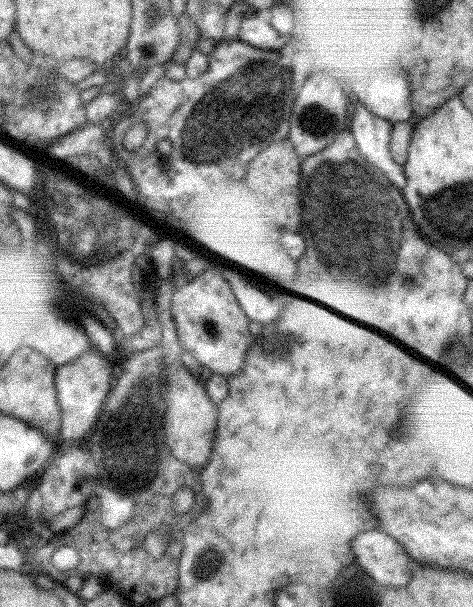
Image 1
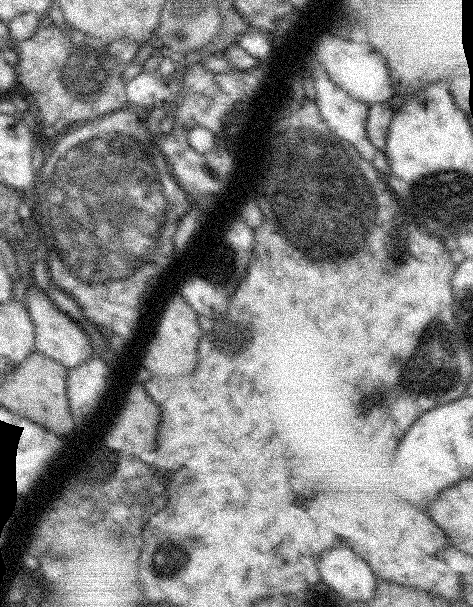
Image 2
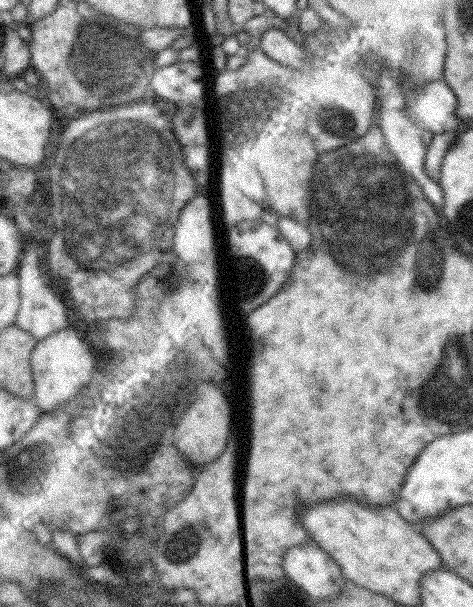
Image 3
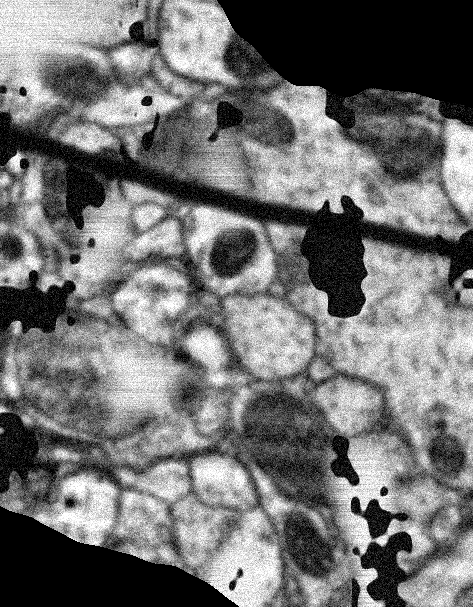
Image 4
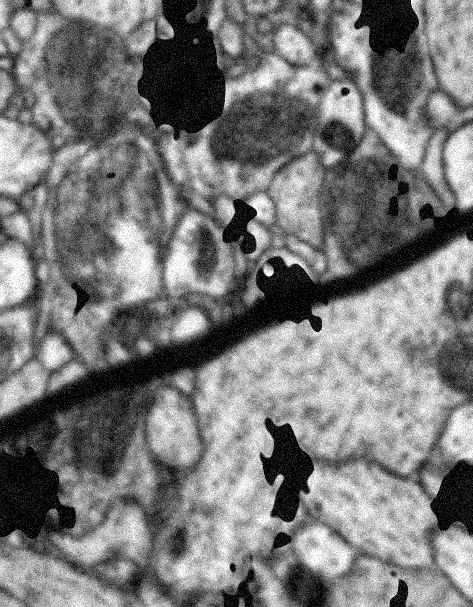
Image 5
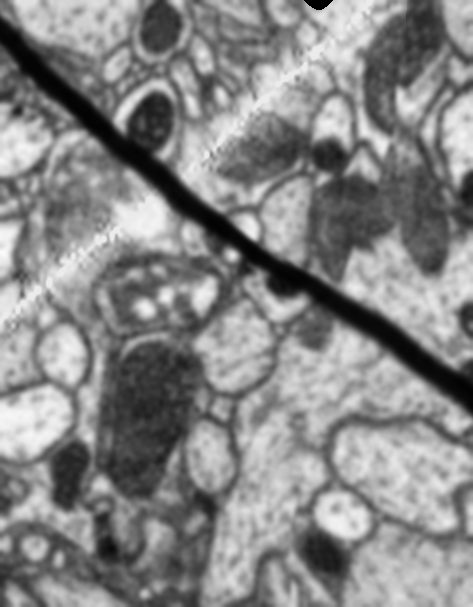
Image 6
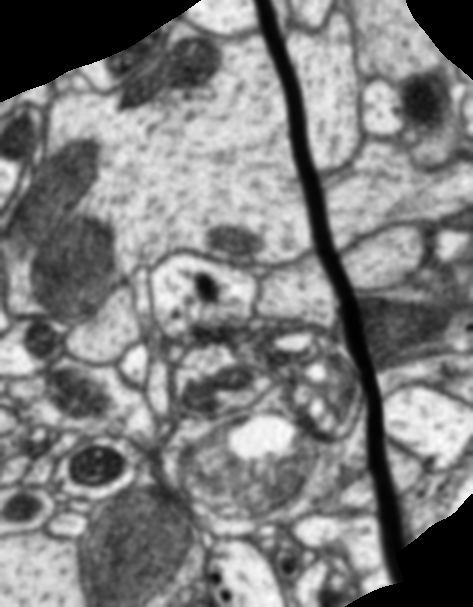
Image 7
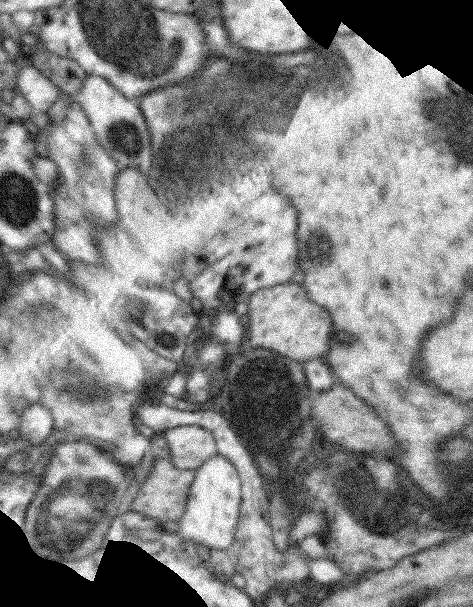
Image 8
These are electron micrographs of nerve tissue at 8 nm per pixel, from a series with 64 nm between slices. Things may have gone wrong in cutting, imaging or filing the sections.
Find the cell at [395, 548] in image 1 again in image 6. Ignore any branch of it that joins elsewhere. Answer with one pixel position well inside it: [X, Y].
[334, 511]

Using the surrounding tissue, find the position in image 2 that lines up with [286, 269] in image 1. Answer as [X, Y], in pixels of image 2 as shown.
[243, 238]

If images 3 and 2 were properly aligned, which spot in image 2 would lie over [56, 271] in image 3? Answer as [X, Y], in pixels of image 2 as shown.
[59, 289]

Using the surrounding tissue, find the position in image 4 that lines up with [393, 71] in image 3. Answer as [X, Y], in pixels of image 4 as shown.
[77, 99]

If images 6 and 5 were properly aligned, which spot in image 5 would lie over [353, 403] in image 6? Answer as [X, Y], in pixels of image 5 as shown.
[300, 434]

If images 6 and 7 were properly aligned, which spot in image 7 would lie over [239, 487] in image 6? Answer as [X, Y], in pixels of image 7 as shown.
[391, 220]

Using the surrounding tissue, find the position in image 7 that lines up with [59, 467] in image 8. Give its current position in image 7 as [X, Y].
[362, 510]

